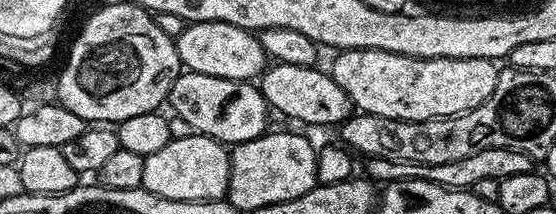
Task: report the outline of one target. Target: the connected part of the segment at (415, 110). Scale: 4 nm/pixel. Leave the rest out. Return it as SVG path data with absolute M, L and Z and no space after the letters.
M343 49L336 54L331 75L343 91L353 101L354 106L362 113L383 115L387 119L400 121L426 121L436 117L457 117L460 113L471 111L482 105L495 91L498 66L487 59L419 59L404 57L378 49Z

